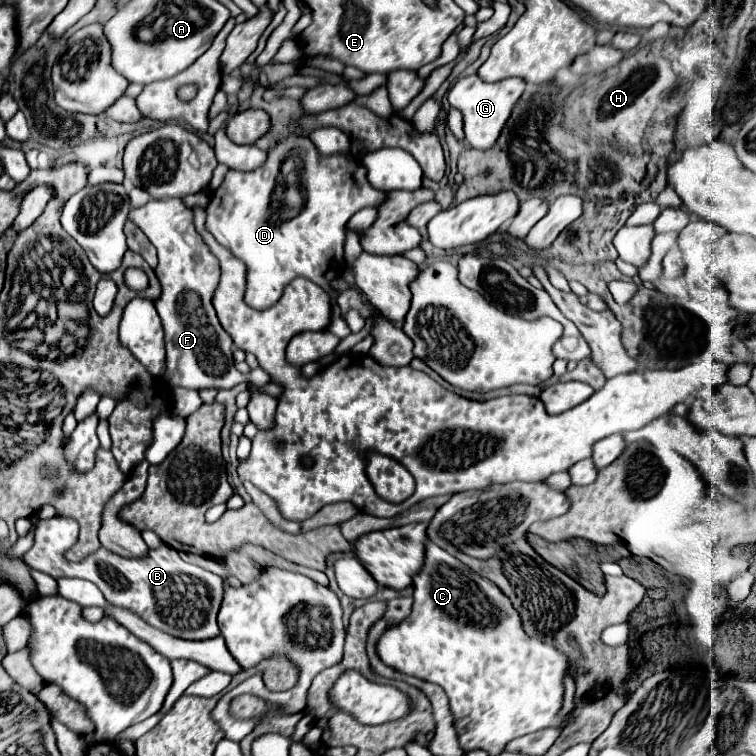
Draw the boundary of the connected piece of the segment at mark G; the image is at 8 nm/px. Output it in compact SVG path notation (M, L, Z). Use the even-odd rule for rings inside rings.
M466 76L456 80L456 84L450 88L448 102L450 106L462 110L464 114L464 132L466 140L472 148L488 150L496 144L502 128L506 126L506 120L510 118L510 112L514 110L514 104L520 100L524 92L524 80L522 78L504 78L500 82L484 82L478 76Z

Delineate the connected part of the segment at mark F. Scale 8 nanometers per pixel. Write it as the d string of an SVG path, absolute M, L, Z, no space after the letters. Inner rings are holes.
M178 198L150 200L130 212L130 220L150 238L158 250L156 276L162 284L162 296L156 310L164 326L166 342L166 382L184 388L232 388L246 382L234 368L232 340L220 326L212 308L212 294L218 286L220 266L214 254L200 238L192 222L192 210Z

